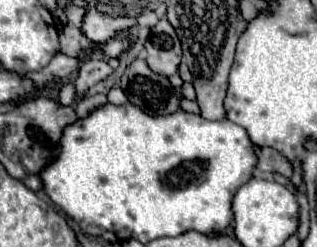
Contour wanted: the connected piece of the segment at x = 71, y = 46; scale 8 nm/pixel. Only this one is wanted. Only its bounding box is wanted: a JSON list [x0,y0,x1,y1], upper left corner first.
[60,26,82,56]

